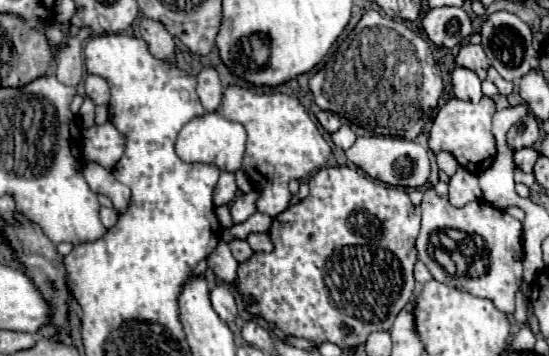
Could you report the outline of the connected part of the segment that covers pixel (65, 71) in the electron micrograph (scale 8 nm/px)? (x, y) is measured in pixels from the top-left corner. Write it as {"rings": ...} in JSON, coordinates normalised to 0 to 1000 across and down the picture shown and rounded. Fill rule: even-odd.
{"rings":[[[149,79],[146,96],[138,107],[128,107],[124,118],[124,135],[117,135],[109,146],[109,163],[102,169],[102,191],[98,191],[98,208],[102,219],[120,236],[120,242],[138,242],[146,236],[149,213],[153,213],[153,169],[149,169],[149,112],[160,107],[160,84]]]}

